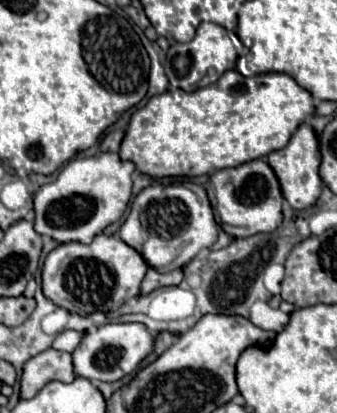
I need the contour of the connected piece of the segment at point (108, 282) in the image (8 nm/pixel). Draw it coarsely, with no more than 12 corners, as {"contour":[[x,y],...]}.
{"contour":[[119,236],[67,242],[43,294],[87,316],[139,296],[147,262]]}

